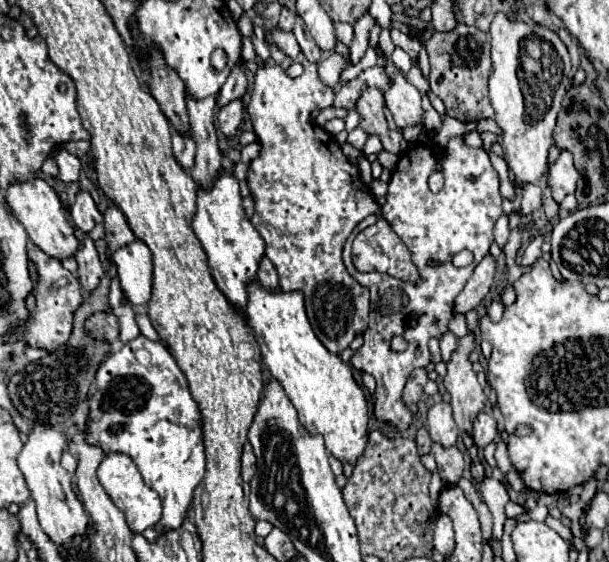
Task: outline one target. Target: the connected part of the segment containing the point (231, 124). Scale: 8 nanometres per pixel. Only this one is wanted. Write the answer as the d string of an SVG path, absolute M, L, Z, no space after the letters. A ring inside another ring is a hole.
M233 99L231 103L223 105L223 107L219 109L217 119L219 119L221 131L223 131L227 137L235 135L235 131L239 129L239 125L241 125L241 121L243 121L243 103L241 103L241 99Z

